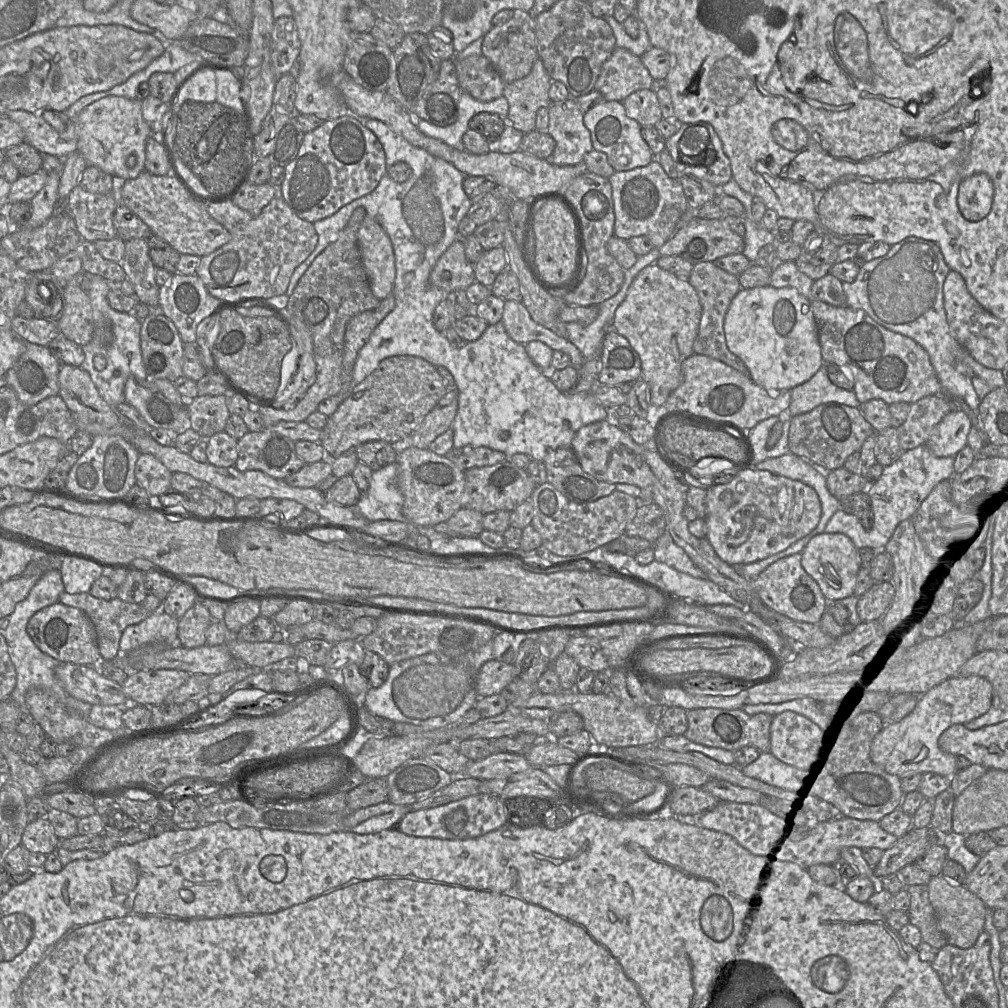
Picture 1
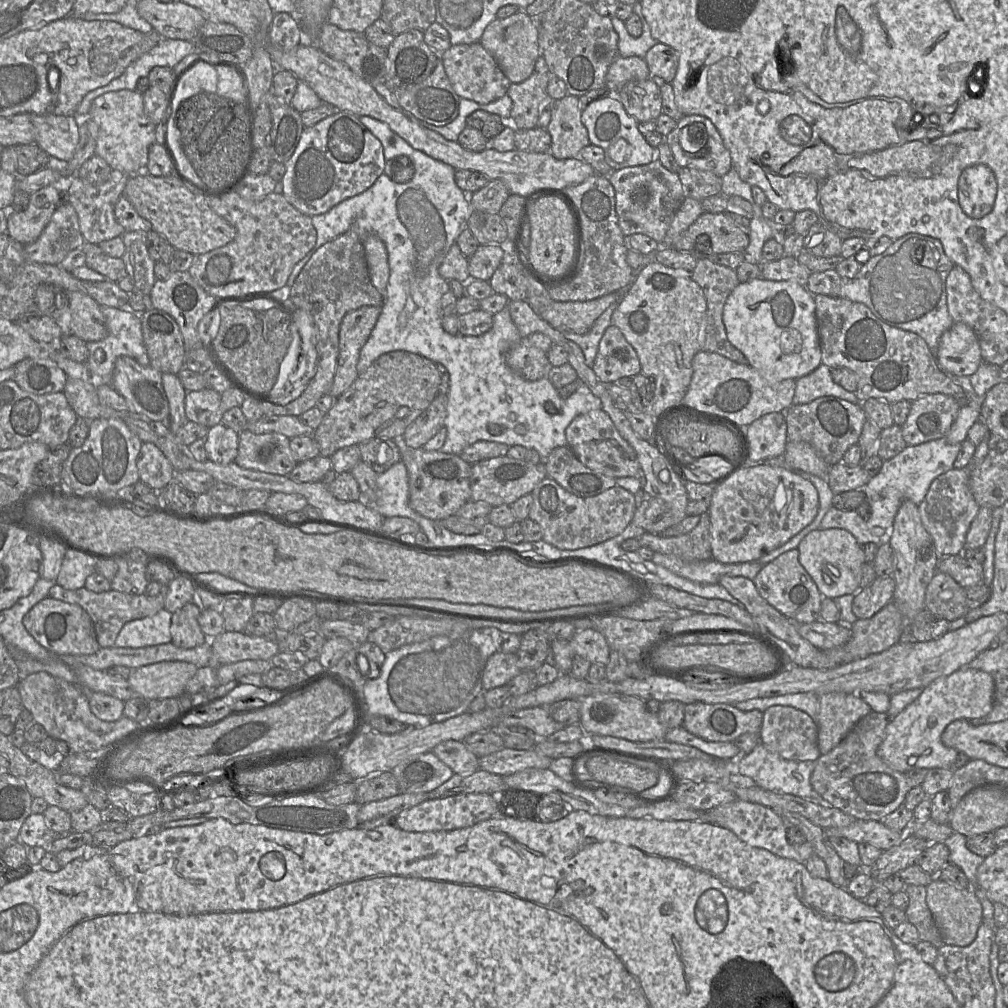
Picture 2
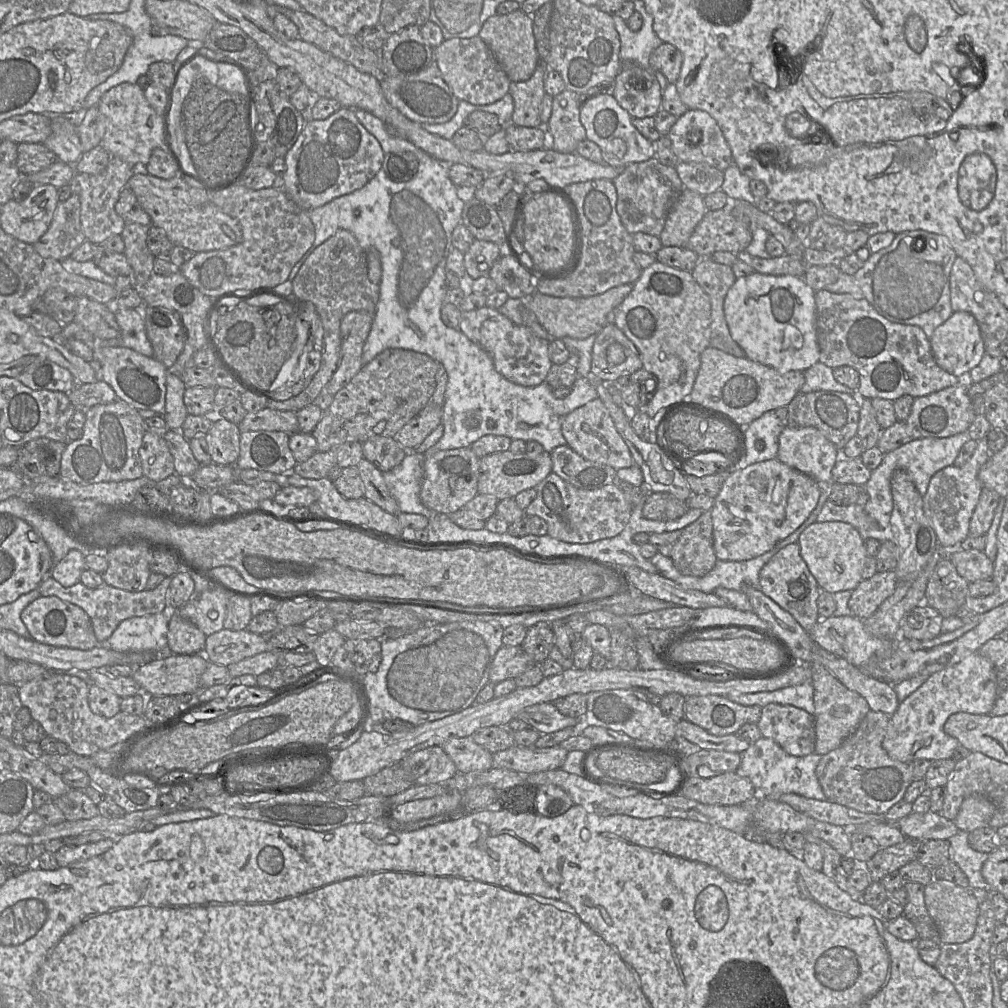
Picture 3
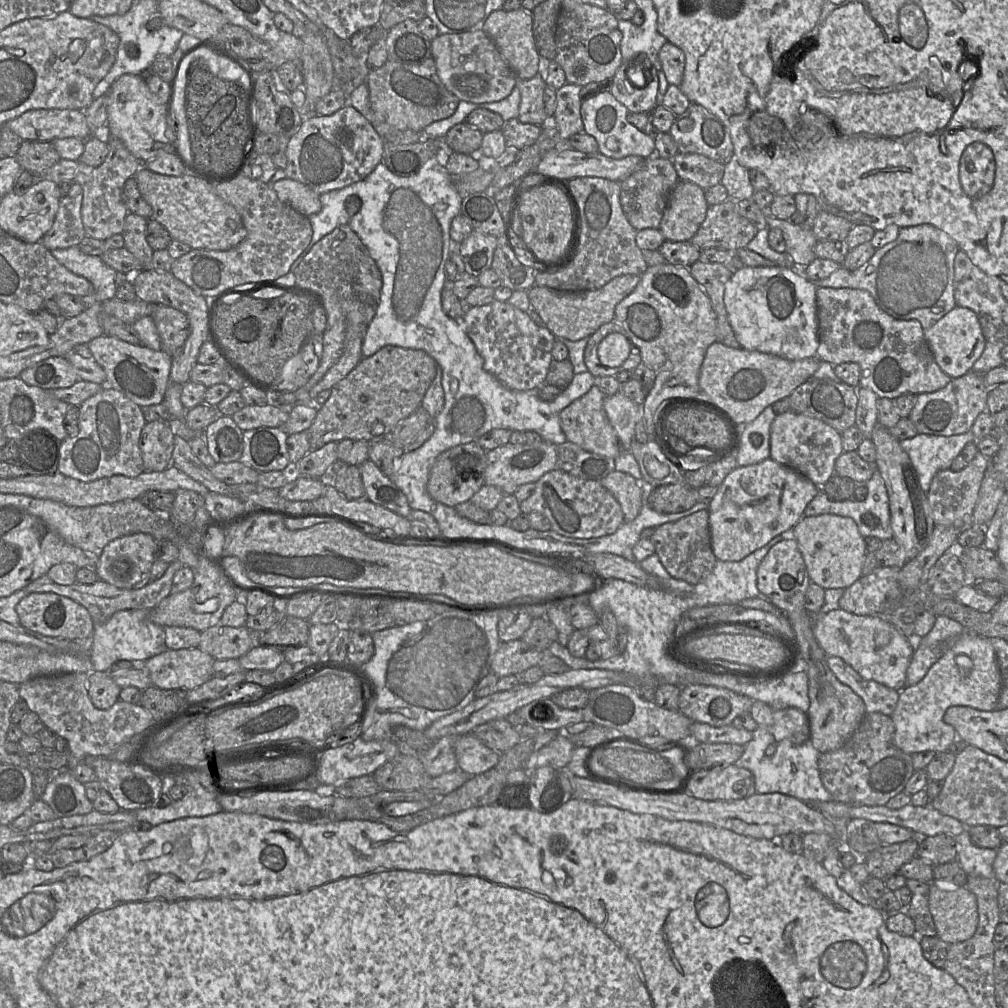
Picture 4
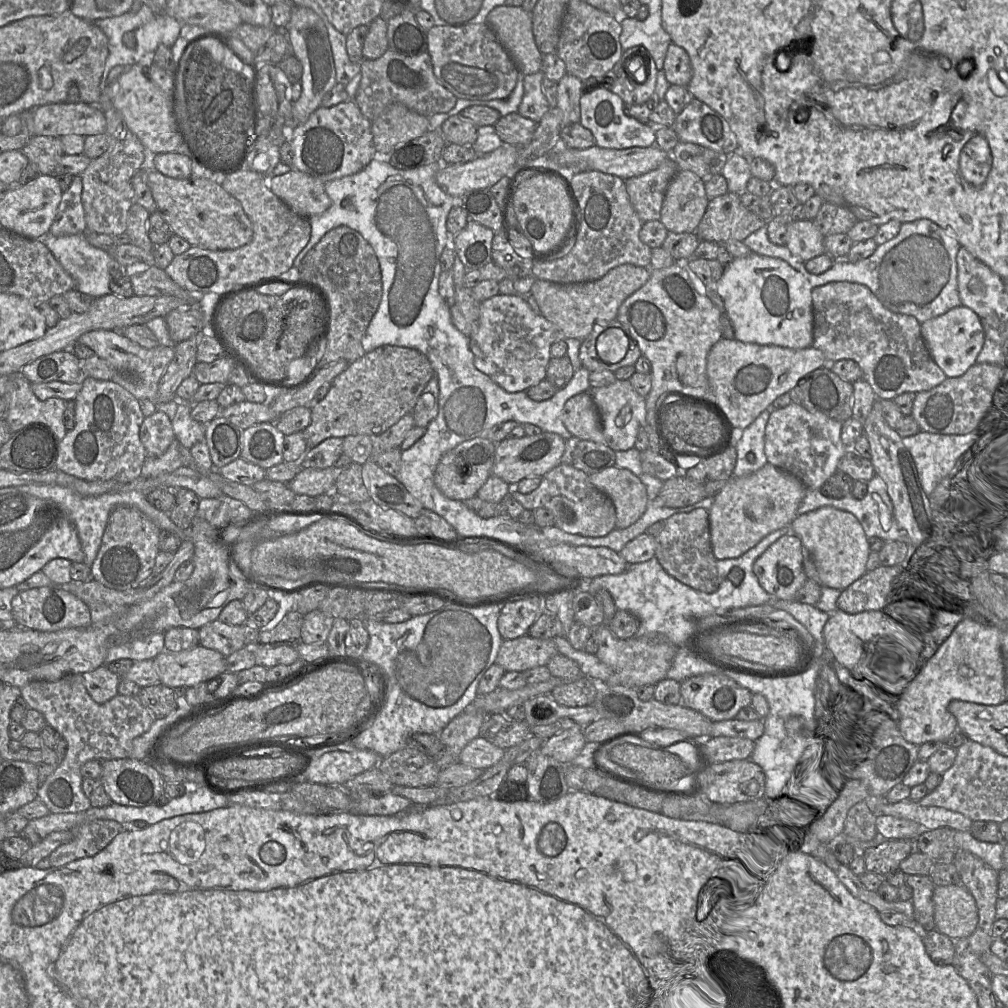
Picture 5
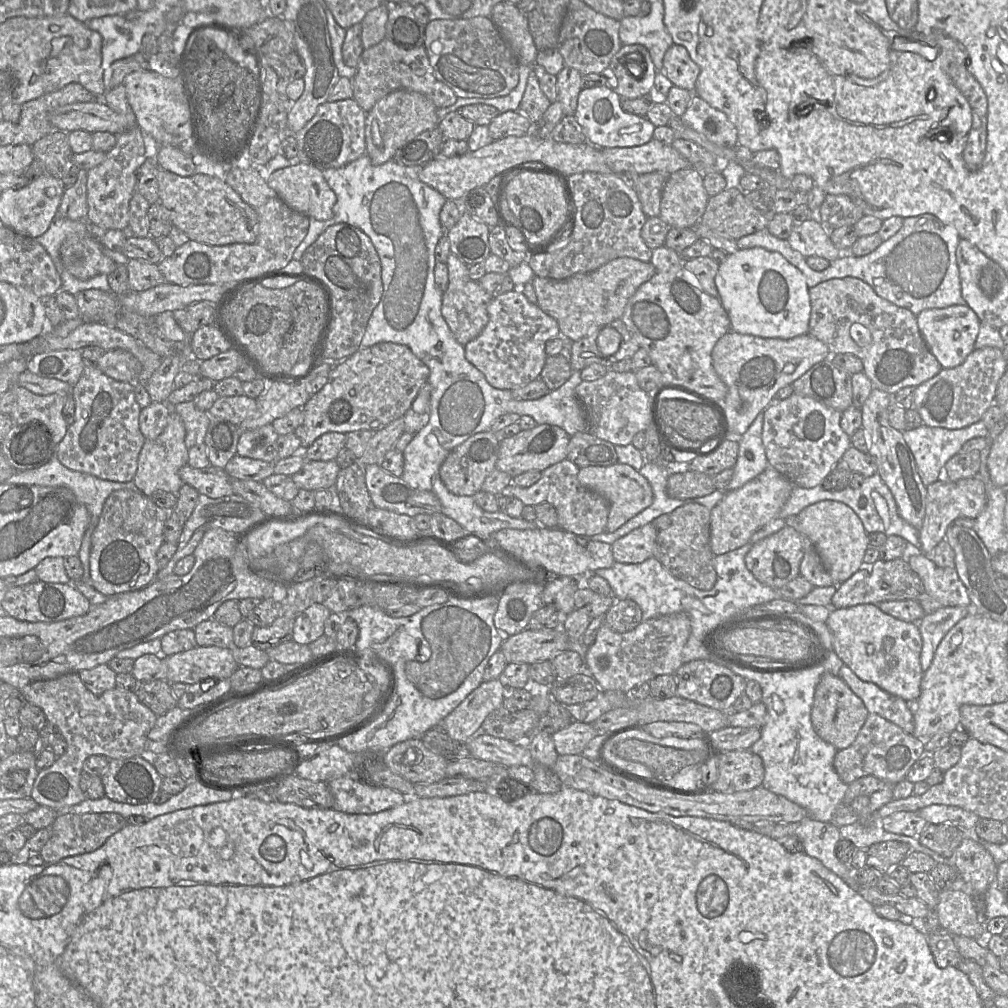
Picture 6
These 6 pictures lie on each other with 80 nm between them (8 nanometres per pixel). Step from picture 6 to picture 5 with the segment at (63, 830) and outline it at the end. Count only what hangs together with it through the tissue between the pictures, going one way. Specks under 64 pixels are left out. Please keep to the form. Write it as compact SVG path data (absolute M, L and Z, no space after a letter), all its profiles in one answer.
M95 819L77 826L73 839L54 850L49 856L52 867L61 867L84 857L94 856L104 849L123 829L112 819Z

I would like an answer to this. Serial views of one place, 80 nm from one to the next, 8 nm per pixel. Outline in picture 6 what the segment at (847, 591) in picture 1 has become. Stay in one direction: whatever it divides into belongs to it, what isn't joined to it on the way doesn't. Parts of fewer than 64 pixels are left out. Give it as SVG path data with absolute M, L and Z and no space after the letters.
M833 500L819 501L804 508L797 519L799 533L814 545L836 585L845 582L862 567L863 557L869 547L868 533L857 514L846 504Z

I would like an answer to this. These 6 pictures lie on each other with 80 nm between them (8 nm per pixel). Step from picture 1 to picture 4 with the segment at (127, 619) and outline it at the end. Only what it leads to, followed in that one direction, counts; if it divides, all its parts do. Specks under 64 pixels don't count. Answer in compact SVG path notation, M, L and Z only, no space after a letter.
M177 559L169 564L161 578L151 581L138 589L120 589L101 579L98 579L93 584L79 584L76 582L72 585L65 586L53 582L47 574L32 581L22 589L29 593L55 593L72 599L87 609L92 618L94 627L98 627L106 623L113 614L121 610L154 609L163 599L171 594L173 578L177 571L179 571L183 566L182 562Z

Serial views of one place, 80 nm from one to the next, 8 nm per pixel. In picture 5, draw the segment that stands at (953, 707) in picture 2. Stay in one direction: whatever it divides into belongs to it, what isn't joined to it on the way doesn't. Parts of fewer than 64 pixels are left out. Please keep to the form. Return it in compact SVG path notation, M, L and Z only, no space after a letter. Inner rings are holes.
M963 623L952 635L933 659L927 672L916 680L912 690L903 697L902 732L907 741L918 746L931 741L945 742L959 731L956 718L948 711L948 705L954 700L990 706L1007 701L1000 647L1002 633L998 628L979 628ZM960 662L969 668L967 677L958 672Z

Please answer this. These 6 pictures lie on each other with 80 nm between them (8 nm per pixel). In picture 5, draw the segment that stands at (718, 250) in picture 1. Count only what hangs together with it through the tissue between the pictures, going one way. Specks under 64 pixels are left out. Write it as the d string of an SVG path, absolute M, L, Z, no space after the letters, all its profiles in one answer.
M727 192L709 200L695 233L700 240L717 244L729 240L743 242L766 224L767 221L742 204L739 194Z

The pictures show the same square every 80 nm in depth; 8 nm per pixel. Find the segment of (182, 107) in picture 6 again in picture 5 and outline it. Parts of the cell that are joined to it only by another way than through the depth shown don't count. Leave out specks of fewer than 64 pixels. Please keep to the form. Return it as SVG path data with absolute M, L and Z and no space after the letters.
M133 65L121 75L112 105L121 115L127 128L137 136L145 150L152 155L174 152L189 156L188 148L175 131L167 93L163 93L149 80L146 69Z

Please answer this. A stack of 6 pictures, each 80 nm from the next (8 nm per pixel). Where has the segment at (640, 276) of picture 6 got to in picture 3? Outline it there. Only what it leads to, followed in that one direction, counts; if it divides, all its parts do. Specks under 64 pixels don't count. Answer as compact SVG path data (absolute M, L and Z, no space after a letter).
M623 284L599 295L579 298L559 298L535 292L521 300L524 300L524 306L535 314L538 322L545 328L551 339L564 337L585 339L591 335L597 335L601 331L610 320L614 309L628 296L632 289L633 284Z

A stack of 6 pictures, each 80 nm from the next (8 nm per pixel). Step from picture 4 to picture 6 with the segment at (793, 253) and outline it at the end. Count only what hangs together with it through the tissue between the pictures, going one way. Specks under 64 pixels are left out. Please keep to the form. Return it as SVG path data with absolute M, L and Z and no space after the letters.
M816 216L796 223L787 240L794 250L805 257L819 256L834 261L842 254L832 243L829 230Z

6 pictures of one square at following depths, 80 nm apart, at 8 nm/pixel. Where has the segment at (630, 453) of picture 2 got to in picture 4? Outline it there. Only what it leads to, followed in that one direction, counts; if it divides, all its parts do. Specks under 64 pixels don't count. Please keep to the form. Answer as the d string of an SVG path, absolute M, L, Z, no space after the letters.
M593 385L586 394L571 402L560 412L560 426L566 436L566 441L578 445L585 451L615 459L622 449L604 410L605 397L603 392Z

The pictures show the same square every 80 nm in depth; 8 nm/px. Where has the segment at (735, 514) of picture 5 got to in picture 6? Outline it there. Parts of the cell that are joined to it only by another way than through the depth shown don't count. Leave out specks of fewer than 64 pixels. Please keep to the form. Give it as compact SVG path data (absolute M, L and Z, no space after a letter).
M768 466L742 487L726 492L721 501L711 510L710 547L712 553L724 554L747 544L756 531L779 517L792 488L793 484L789 479L775 468Z

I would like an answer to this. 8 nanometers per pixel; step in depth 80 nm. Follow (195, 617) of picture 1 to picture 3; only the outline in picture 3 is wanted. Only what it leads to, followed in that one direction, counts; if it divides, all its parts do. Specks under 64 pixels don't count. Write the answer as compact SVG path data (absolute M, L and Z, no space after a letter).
M168 611L167 648L171 653L202 653L206 637L193 623L182 618L178 611Z

